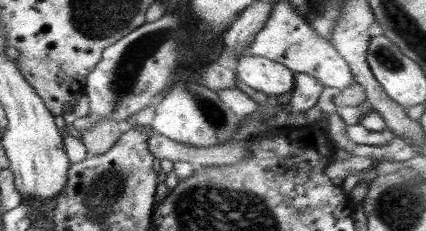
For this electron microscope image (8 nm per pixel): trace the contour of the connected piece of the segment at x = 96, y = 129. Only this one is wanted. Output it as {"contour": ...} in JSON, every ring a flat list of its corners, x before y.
{"contour":[[100,118,87,131,81,131,81,142,86,147,87,155,95,157,109,151,121,136,119,121]]}

